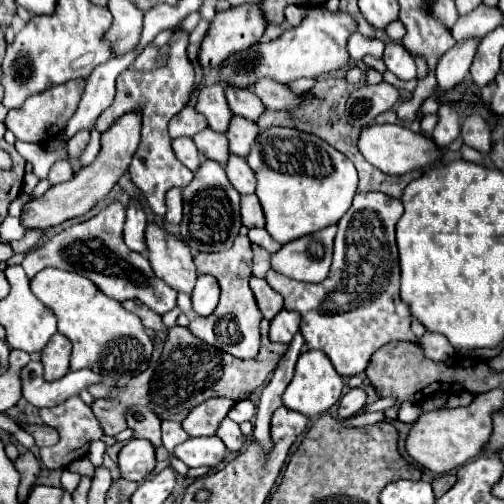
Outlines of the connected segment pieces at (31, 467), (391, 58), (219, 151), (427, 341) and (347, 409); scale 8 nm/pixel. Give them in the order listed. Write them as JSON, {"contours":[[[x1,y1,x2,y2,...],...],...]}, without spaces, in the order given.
{"contours":[[[26,450,22,456,18,456,18,460,14,462,16,470,20,472,20,486,18,486,18,498,26,500,30,488,34,486,36,478,40,476,40,462,36,460,36,456]],[[398,42,386,44,384,56,382,56,386,68,396,74,400,80,414,80,416,78,416,62,414,56]],[[206,128,200,134,196,134,192,140,194,140,194,144,196,144,196,148,202,156,206,156,210,160,216,160,222,166,226,164,230,152,228,152,228,140,226,140,224,134,218,134,218,132]],[[426,332,422,338,418,338,418,344,424,346,424,352,428,358,436,362,444,362,450,358,450,342,442,334,430,334]],[[350,388,350,392,340,400,338,416,340,418,352,418,366,406,366,392,364,388]]]}

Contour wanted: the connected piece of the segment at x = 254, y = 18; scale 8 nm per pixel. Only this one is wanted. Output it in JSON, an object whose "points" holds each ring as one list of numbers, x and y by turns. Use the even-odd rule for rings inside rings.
{"points":[[246,4,240,8,230,8,226,12,218,12,214,16,214,20,210,22,210,28,202,40,200,52,198,52,198,62,202,68,214,68,220,66,220,62,224,62,228,56,232,56,234,52,246,50,248,46,256,44,260,40,260,36,264,34,266,24,264,24,264,16,260,16,260,6,256,4]]}

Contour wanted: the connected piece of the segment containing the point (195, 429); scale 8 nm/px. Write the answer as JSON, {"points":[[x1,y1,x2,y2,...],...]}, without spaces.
{"points":[[210,398,192,408,192,412,182,420,182,428,188,436,214,436,232,406,234,402,228,398]]}

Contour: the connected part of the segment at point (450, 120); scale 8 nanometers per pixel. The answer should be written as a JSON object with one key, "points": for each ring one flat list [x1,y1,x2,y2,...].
{"points":[[442,104,438,110,438,124,432,132,432,138,440,148,446,148,458,136,460,136,460,118,454,108,450,108,448,104]]}

